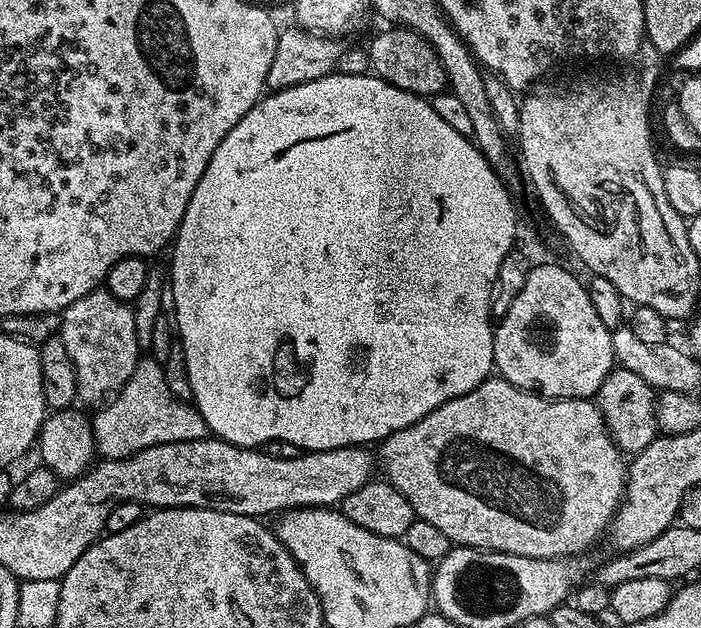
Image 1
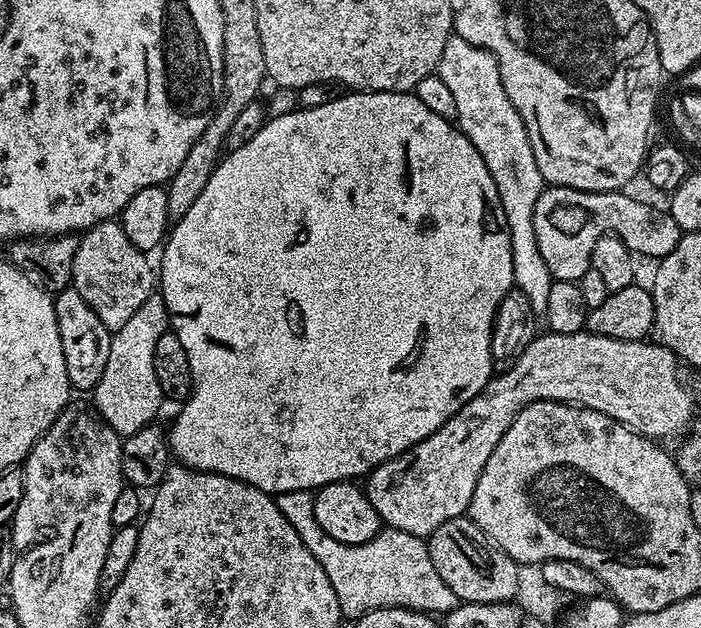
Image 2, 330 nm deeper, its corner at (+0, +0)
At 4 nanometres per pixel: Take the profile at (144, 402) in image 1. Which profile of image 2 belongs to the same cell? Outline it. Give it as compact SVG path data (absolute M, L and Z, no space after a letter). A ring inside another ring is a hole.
M154 290L150 298L138 306L133 316L121 328L113 331L110 359L94 389L94 408L100 419L109 428L113 428L117 437L127 438L151 425L160 412L160 403L165 403L162 386L158 386L158 374L154 374L154 346L158 346L158 338L162 338L162 334L169 331L169 328L166 302L160 297L159 291Z

